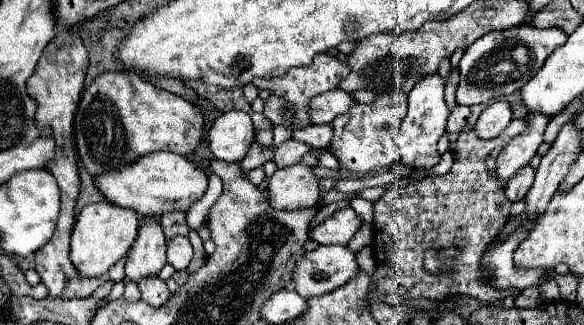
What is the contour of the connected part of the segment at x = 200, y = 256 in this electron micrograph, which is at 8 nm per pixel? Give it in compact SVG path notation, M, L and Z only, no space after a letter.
M192 229L190 231L190 242L193 246L194 257L187 267L187 271L189 273L193 273L196 270L200 269L204 263L206 263L206 251L204 251L204 245L202 245L202 239L200 239L200 235L198 235L198 231L196 229Z

